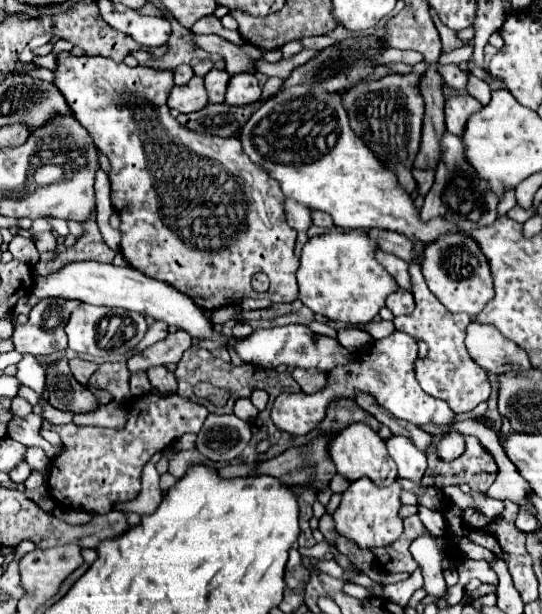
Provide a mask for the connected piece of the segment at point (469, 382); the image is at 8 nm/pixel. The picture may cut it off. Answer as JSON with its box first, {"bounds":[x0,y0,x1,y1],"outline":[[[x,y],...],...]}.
{"bounds":[394,265,490,413],"outline":[[[410,265],[410,275],[414,283],[414,303],[416,309],[406,317],[396,317],[394,325],[398,331],[404,331],[412,335],[414,339],[424,339],[428,345],[428,359],[416,361],[416,379],[420,387],[432,395],[434,399],[442,399],[448,403],[448,407],[454,413],[472,411],[478,403],[486,401],[490,397],[490,383],[486,377],[486,371],[480,371],[472,359],[468,359],[468,351],[464,347],[466,327],[470,323],[470,317],[464,313],[450,313],[426,287],[424,275],[420,271],[420,265]]]}

